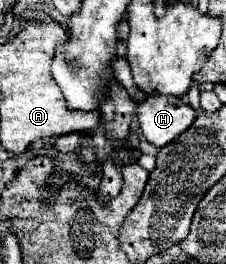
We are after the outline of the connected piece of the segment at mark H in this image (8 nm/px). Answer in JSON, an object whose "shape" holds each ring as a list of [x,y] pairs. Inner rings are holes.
{"shape":[[[147,96],[137,104],[135,114],[143,138],[159,148],[183,134],[197,116],[191,106],[173,96]]]}

